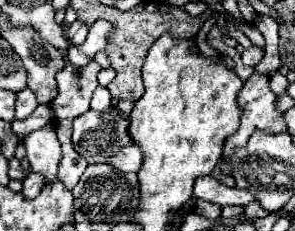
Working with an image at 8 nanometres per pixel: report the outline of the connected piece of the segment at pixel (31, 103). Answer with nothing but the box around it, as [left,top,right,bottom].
[16,88,38,120]

